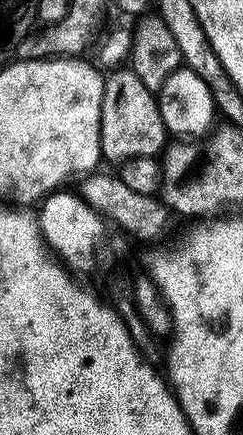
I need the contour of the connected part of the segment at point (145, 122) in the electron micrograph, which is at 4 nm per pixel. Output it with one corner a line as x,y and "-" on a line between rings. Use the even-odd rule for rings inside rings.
119,67
116,73
107,73
103,82
103,98
101,99
101,157
104,162
116,161
122,163
124,161
132,161
135,157
154,157
164,152
165,146
169,141
169,134
165,123
161,119
161,111
159,110
159,98
156,94
149,91
149,87
145,87
145,83
141,83
141,79
137,79
137,75
130,67

